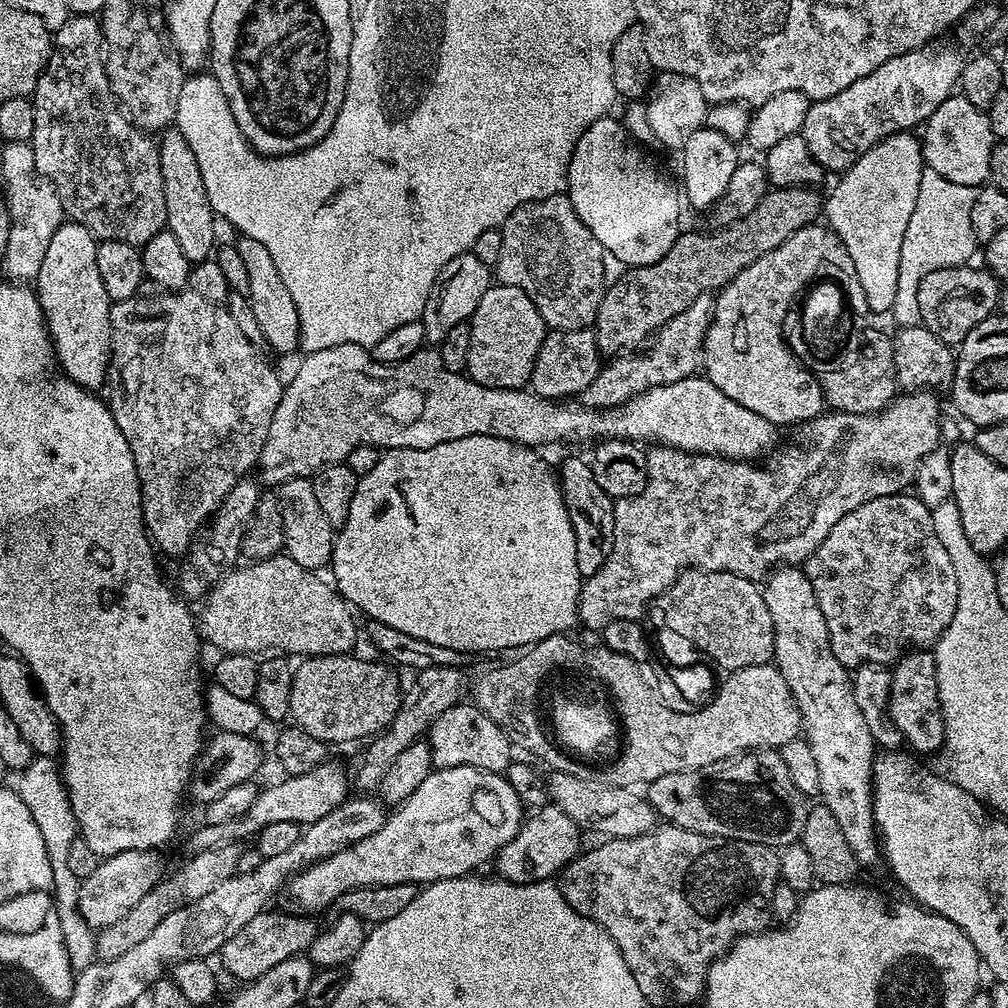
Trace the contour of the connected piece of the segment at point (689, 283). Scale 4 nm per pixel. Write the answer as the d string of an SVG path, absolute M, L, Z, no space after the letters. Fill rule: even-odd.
M812 186L772 188L764 195L762 202L758 202L758 206L754 206L754 210L746 214L746 218L728 224L725 228L711 230L712 232L681 231L673 246L662 255L662 258L649 265L638 265L625 270L617 281L605 287L604 297L598 306L594 331L596 344L600 347L601 353L611 358L647 345L663 324L670 322L670 318L674 318L682 310L686 310L699 296L706 296L724 288L738 273L746 270L750 262L762 258L762 254L770 254L770 250L782 246L782 242L786 242L790 234L802 230L802 226L813 223L822 212L822 196L816 191L817 189Z

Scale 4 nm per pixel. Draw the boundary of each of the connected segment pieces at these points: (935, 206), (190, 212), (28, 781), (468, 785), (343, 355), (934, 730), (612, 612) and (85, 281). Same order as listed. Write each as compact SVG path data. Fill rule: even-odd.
M925 167L922 186L918 186L918 202L914 206L914 214L910 214L910 226L906 226L902 240L898 294L894 294L894 306L890 313L891 319L897 320L897 325L920 324L918 282L926 274L930 274L930 270L955 268L971 261L968 259L971 258L972 251L978 248L978 241L970 226L970 206L974 206L976 193L977 189L950 182L942 178L942 174Z
M175 126L163 129L159 137L160 165L162 166L162 190L166 194L166 225L167 231L178 238L186 258L193 265L201 264L203 260L209 259L217 247L216 223L218 217L212 211L210 198L206 194L206 186L202 182L202 173L198 162L195 161L194 153L186 138Z
M51 756L33 757L31 763L22 771L20 780L15 781L14 787L22 802L30 808L34 822L38 822L38 830L42 830L46 844L46 858L50 860L52 875L51 894L56 901L58 922L62 926L62 938L66 946L66 954L70 958L73 973L78 974L89 968L97 959L96 936L94 930L80 917L78 910L78 894L80 881L74 878L70 871L70 842L77 835L76 819L72 813L72 801L68 789L64 786L57 761Z
M454 766L453 768L436 768L429 776L422 781L422 786L418 786L418 790L414 790L414 794L410 794L410 798L406 798L406 802L399 805L395 809L396 812L385 819L384 824L374 834L370 834L366 838L362 838L358 842L354 842L350 846L339 849L332 856L326 857L324 860L318 860L315 864L309 864L307 868L295 873L291 877L290 883L287 885L288 892L287 907L296 914L317 914L323 908L331 909L335 905L336 900L342 894L352 892L355 888L369 888L370 886L390 886L391 884L415 884L417 886L431 885L433 880L454 880L457 878L467 877L475 868L480 868L484 863L491 861L502 850L502 846L506 846L506 842L510 842L514 838L514 834L518 834L520 825L526 819L526 808L521 801L521 795L517 792L515 786L508 781L507 775L499 772L488 772L486 769L475 768L474 766Z
M343 344L342 346L330 346L330 350L318 350L309 352L303 357L305 360L296 368L292 381L287 381L284 393L280 395L278 410L274 410L274 422L270 422L270 434L266 434L266 446L262 450L258 461L259 467L264 467L264 480L273 486L279 486L288 480L299 476L309 478L316 475L327 464L339 464L347 461L350 450L354 450L359 444L372 444L375 448L387 450L390 448L429 448L438 446L442 442L450 442L467 436L497 436L503 440L513 440L516 444L529 446L541 446L540 444L556 444L571 441L568 434L568 412L564 412L565 403L541 400L539 396L528 390L513 390L511 388L487 388L478 382L469 380L467 375L452 372L444 367L439 351L435 347L425 347L416 352L406 361L395 364L386 364L376 361L371 351L361 348L359 344Z
M916 650L896 661L890 668L892 681L888 710L902 733L902 740L913 753L936 752L944 747L944 715L940 709L936 658L931 651Z
M912 390L908 396L897 395L894 400L879 412L874 413L848 413L843 411L825 410L813 420L803 425L804 452L788 452L780 460L780 465L771 472L768 468L755 468L752 462L743 460L725 460L723 456L708 456L694 452L683 452L681 448L667 446L652 446L647 449L648 481L641 492L623 500L615 501L616 525L614 526L614 546L610 558L598 570L598 574L587 577L580 586L580 615L581 625L588 628L603 630L610 622L615 620L640 620L643 617L644 607L651 605L661 594L668 589L683 572L699 570L702 572L729 572L745 576L748 580L763 581L770 570L777 566L800 566L814 549L834 530L838 518L850 514L850 510L858 510L868 500L879 496L894 496L905 491L904 488L913 483L917 468L924 459L931 457L936 447L942 444L940 404L935 400L933 393L928 390Z
M66 222L50 238L46 258L42 258L42 270L38 270L34 281L59 371L89 390L99 389L99 384L101 387L107 381L108 365L112 363L112 304L98 275L97 243L86 226Z

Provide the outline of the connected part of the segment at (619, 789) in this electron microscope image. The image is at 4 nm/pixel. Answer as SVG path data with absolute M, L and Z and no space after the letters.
M569 772L553 773L546 784L548 800L576 823L580 829L601 832L601 837L618 840L633 840L636 836L645 836L657 827L658 817L650 802L639 791L613 784L587 781L577 778Z

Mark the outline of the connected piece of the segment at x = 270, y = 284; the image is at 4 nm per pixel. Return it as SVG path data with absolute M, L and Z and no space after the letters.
M241 235L234 246L238 254L242 254L242 262L246 262L246 274L250 274L250 286L246 299L252 305L252 313L256 324L260 327L263 339L278 352L292 352L300 348L300 323L298 322L298 306L294 306L294 298L290 298L290 290L286 290L286 282L282 282L282 274L278 274L278 266L274 266L274 258L262 242L251 240Z

